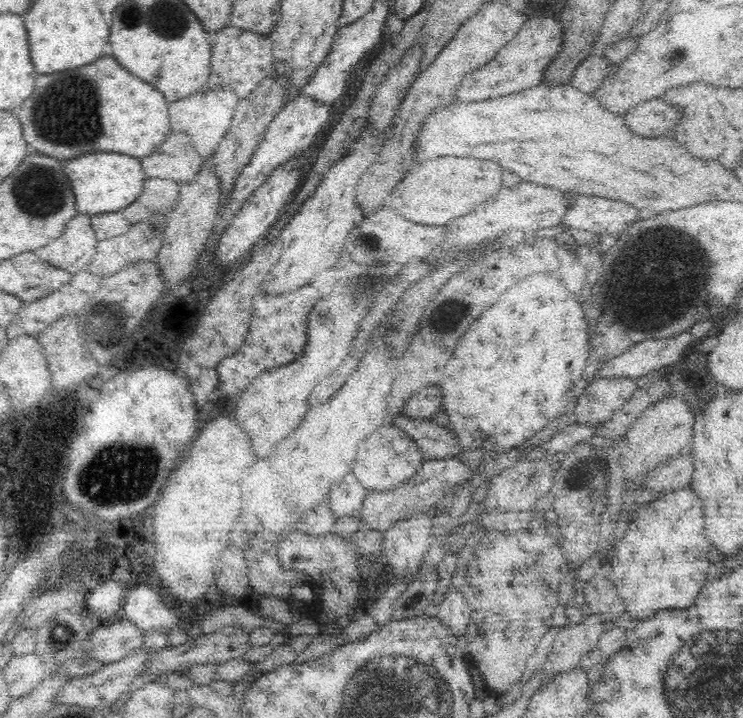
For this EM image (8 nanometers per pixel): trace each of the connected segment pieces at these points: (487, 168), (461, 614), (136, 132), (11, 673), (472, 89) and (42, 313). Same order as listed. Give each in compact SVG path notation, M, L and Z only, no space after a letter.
M442 156L430 162L422 162L414 170L410 170L408 178L404 178L404 184L400 184L394 190L392 206L406 220L440 226L454 218L474 212L500 188L502 188L502 166L498 162Z
M452 584L446 589L446 594L442 596L442 602L439 602L438 618L456 634L463 639L470 621L470 608L464 602L464 596L460 594L460 588Z
M102 56L78 70L40 75L32 96L17 108L15 115L22 123L31 151L59 161L90 152L118 152L144 158L156 146L160 148L172 132L164 94L128 74L112 56Z
M36 654L12 656L6 670L2 670L9 695L13 698L22 698L30 694L46 678L48 670Z
M536 17L528 20L524 28L516 34L516 38L510 40L488 66L464 78L464 84L460 84L458 98L462 102L480 102L538 86L544 80L546 66L558 56L562 42L564 42L564 31L559 20L552 17Z
M81 269L77 272L78 274L72 274L72 276L74 276L72 282L68 282L68 284L62 286L60 290L52 292L50 296L44 296L44 298L32 302L32 304L24 302L24 306L22 306L20 314L16 316L16 320L6 328L6 330L8 330L8 336L12 338L12 336L18 336L18 334L29 334L30 336L38 337L40 332L42 332L44 328L48 328L55 320L66 316L66 314L77 315L80 310L84 310L86 304L88 304L88 301L92 298L92 294L94 294L101 285L101 280L88 269Z

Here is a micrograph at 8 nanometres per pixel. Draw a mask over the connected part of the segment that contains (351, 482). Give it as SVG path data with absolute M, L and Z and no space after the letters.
M346 474L340 484L334 484L326 502L338 516L358 516L368 492L370 490L364 490L362 484L354 478L354 474Z

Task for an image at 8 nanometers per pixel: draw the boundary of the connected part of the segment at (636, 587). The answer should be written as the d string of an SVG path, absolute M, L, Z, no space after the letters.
M688 488L659 495L650 504L639 504L642 510L632 514L628 532L617 539L607 569L625 604L628 624L632 624L632 616L644 620L656 610L690 608L704 586L704 576L700 576L704 570L696 570L696 556L706 538L702 502Z

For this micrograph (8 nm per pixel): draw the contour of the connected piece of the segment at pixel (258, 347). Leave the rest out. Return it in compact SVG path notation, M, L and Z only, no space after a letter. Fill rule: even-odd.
M304 286L284 296L258 294L254 302L254 320L250 328L254 332L247 333L240 351L218 362L216 370L220 379L220 390L228 397L232 394L240 394L264 370L286 366L292 360L300 358L308 342L308 314L312 312L316 300L320 300L320 294L312 286ZM260 330L264 330L264 334Z

